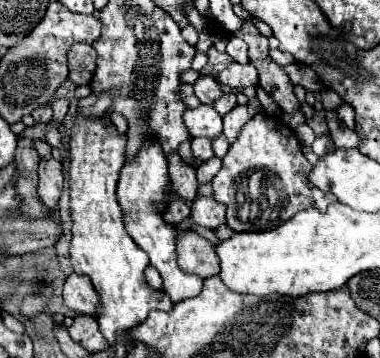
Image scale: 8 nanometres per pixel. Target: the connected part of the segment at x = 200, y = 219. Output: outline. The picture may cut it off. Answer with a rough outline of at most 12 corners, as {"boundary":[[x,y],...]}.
{"boundary":[[197,197],[191,215],[178,225],[191,223],[215,229],[225,223],[225,205],[213,197]]}

